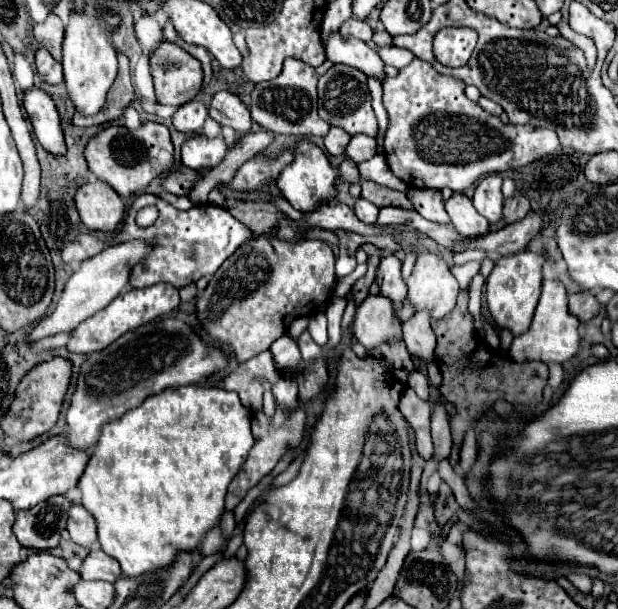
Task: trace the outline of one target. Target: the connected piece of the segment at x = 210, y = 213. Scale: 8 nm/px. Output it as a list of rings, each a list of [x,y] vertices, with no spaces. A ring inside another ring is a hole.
[[[144,193],[144,195],[138,195],[134,199],[134,203],[130,205],[124,225],[120,227],[120,231],[116,233],[114,239],[100,241],[90,235],[80,235],[80,239],[74,239],[72,243],[68,243],[68,247],[62,247],[62,259],[66,263],[72,263],[72,261],[80,263],[80,261],[100,253],[106,245],[114,245],[114,243],[128,241],[128,239],[156,239],[156,251],[152,251],[152,259],[148,259],[148,263],[140,263],[140,267],[136,267],[136,271],[132,273],[132,287],[148,287],[148,285],[164,281],[164,283],[172,283],[174,287],[180,289],[188,283],[194,283],[196,279],[200,279],[204,275],[214,275],[218,271],[218,267],[240,245],[252,241],[254,237],[256,237],[256,233],[252,229],[248,229],[242,221],[232,217],[232,213],[224,207],[202,205],[202,207],[192,207],[188,211],[178,211],[164,199]],[[148,205],[156,205],[160,215],[152,225],[140,227],[136,223],[136,213]]]

